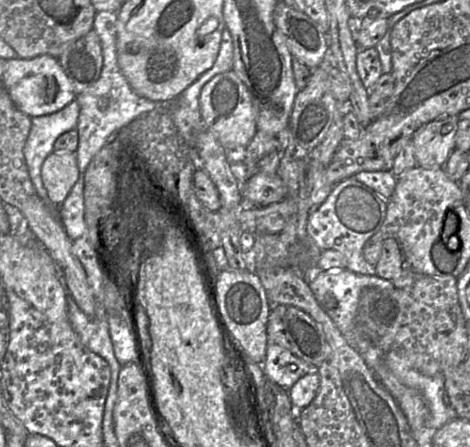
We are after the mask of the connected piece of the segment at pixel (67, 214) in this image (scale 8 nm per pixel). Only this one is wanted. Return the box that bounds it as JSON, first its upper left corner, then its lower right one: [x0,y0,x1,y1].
[59,176,86,241]

